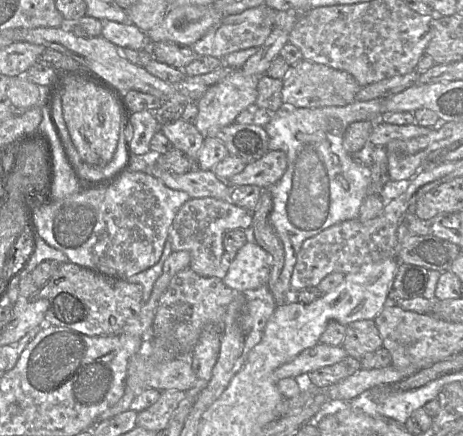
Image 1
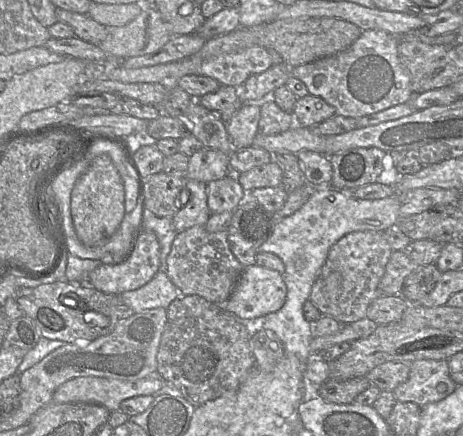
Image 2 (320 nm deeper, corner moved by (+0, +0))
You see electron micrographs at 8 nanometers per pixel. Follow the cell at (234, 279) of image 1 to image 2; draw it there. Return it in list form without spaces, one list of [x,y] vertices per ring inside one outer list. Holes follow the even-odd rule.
[[[257,265],[244,267],[243,273],[224,309],[247,325],[282,308],[287,287],[282,275]]]

